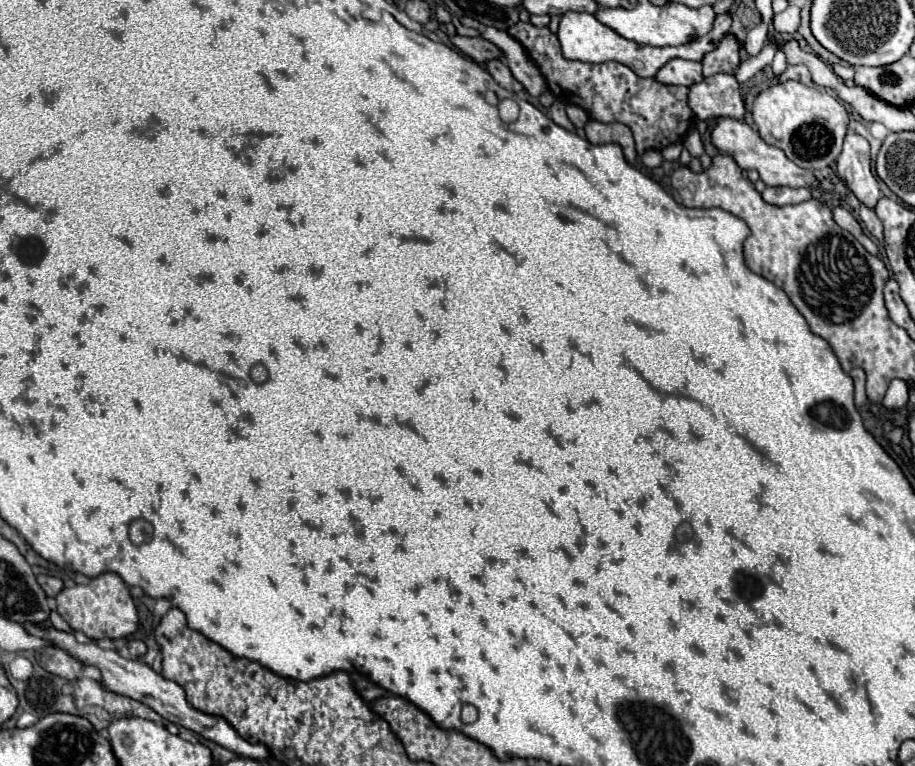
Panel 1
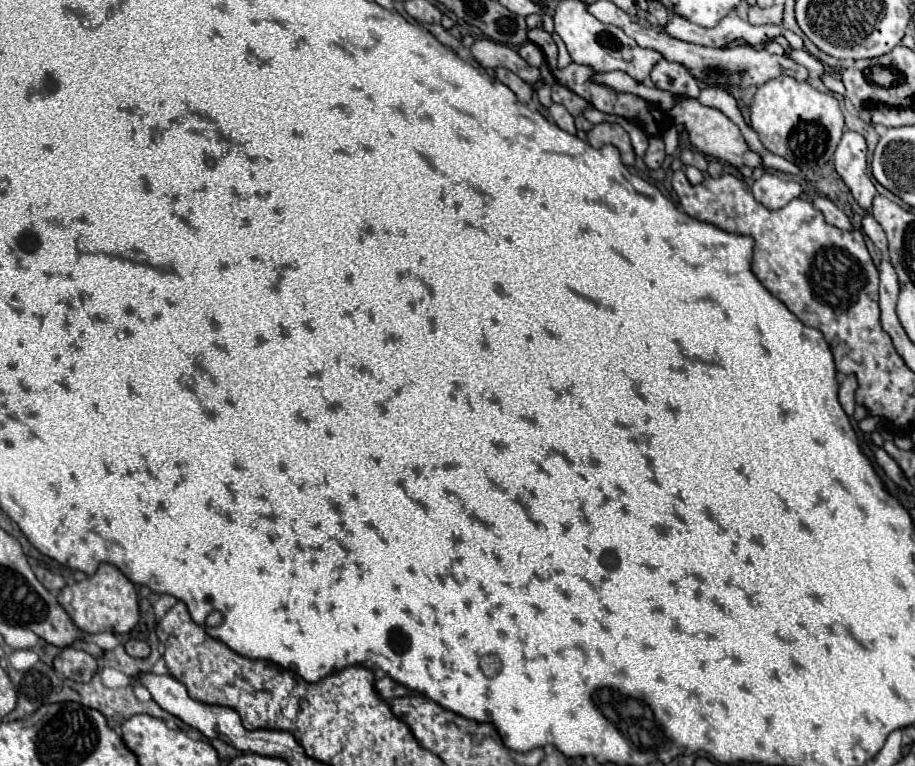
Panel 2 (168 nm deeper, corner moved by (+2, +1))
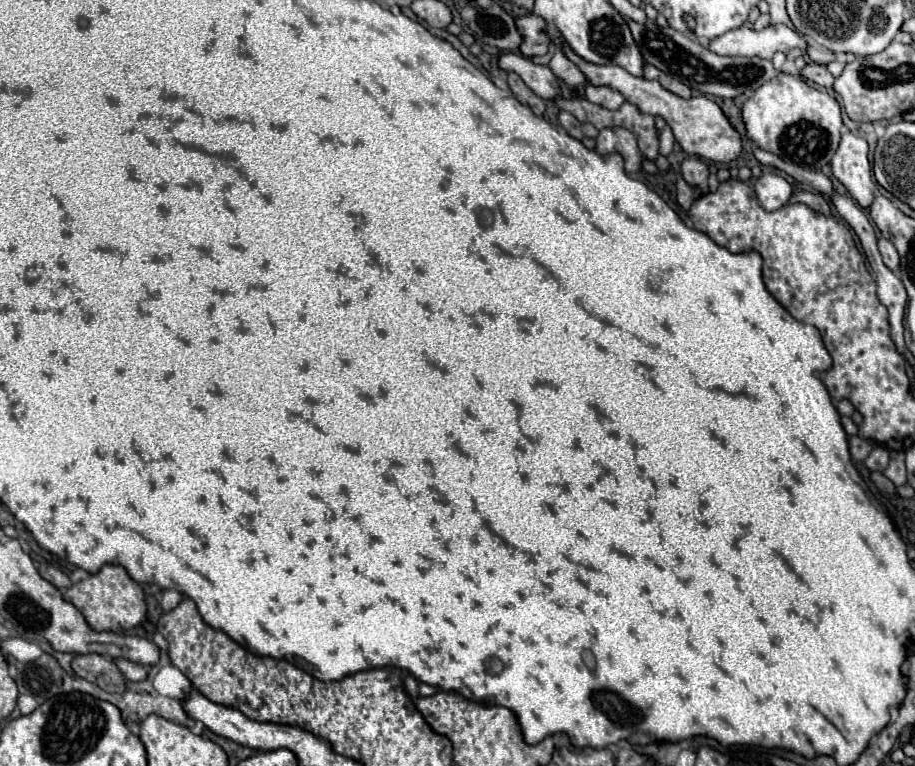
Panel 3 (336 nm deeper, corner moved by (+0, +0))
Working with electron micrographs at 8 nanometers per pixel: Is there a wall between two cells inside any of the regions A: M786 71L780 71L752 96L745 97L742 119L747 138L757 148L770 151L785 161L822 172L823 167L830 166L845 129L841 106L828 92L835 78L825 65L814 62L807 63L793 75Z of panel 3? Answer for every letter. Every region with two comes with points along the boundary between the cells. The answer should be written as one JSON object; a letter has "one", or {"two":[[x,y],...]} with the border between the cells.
{"A":{"two":[[797,73],[809,82],[827,91]]}}

